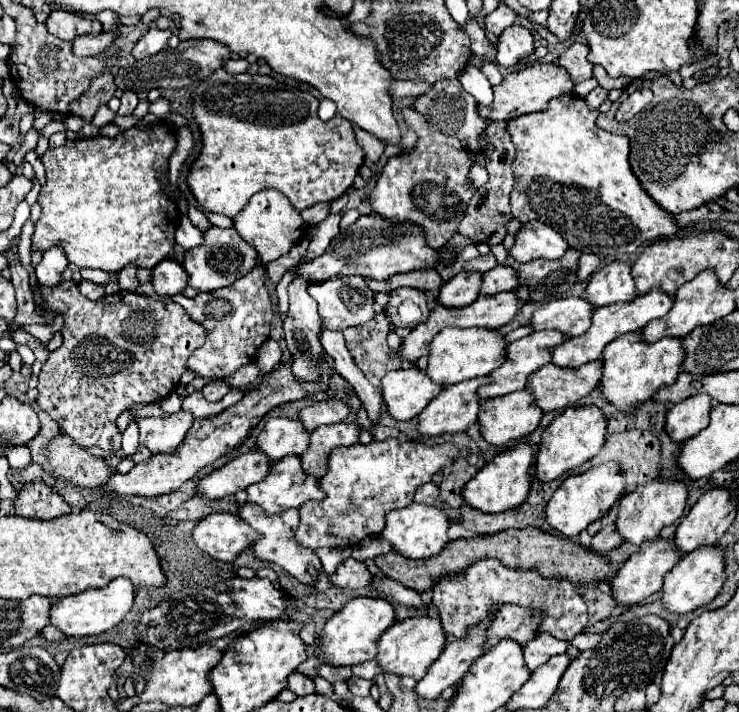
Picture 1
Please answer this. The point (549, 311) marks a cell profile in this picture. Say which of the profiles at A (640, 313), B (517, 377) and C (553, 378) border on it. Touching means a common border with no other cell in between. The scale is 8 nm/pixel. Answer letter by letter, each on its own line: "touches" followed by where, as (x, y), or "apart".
A: touches (589, 325)
B: touches (553, 329)
C: apart

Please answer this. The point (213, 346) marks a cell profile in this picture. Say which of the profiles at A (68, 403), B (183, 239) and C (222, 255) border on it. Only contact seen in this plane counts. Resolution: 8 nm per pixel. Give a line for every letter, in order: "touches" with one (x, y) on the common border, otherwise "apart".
A: touches (199, 324)
B: apart
C: touches (232, 282)

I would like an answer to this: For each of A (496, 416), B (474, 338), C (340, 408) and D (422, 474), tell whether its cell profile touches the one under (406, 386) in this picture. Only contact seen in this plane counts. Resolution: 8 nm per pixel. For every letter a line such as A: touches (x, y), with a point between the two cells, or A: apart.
A: apart
B: touches (430, 377)
C: apart
D: apart

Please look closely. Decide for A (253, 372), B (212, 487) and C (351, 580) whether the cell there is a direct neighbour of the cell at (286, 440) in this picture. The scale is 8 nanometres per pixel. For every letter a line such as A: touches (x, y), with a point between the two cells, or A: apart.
A: apart
B: touches (265, 454)
C: apart

